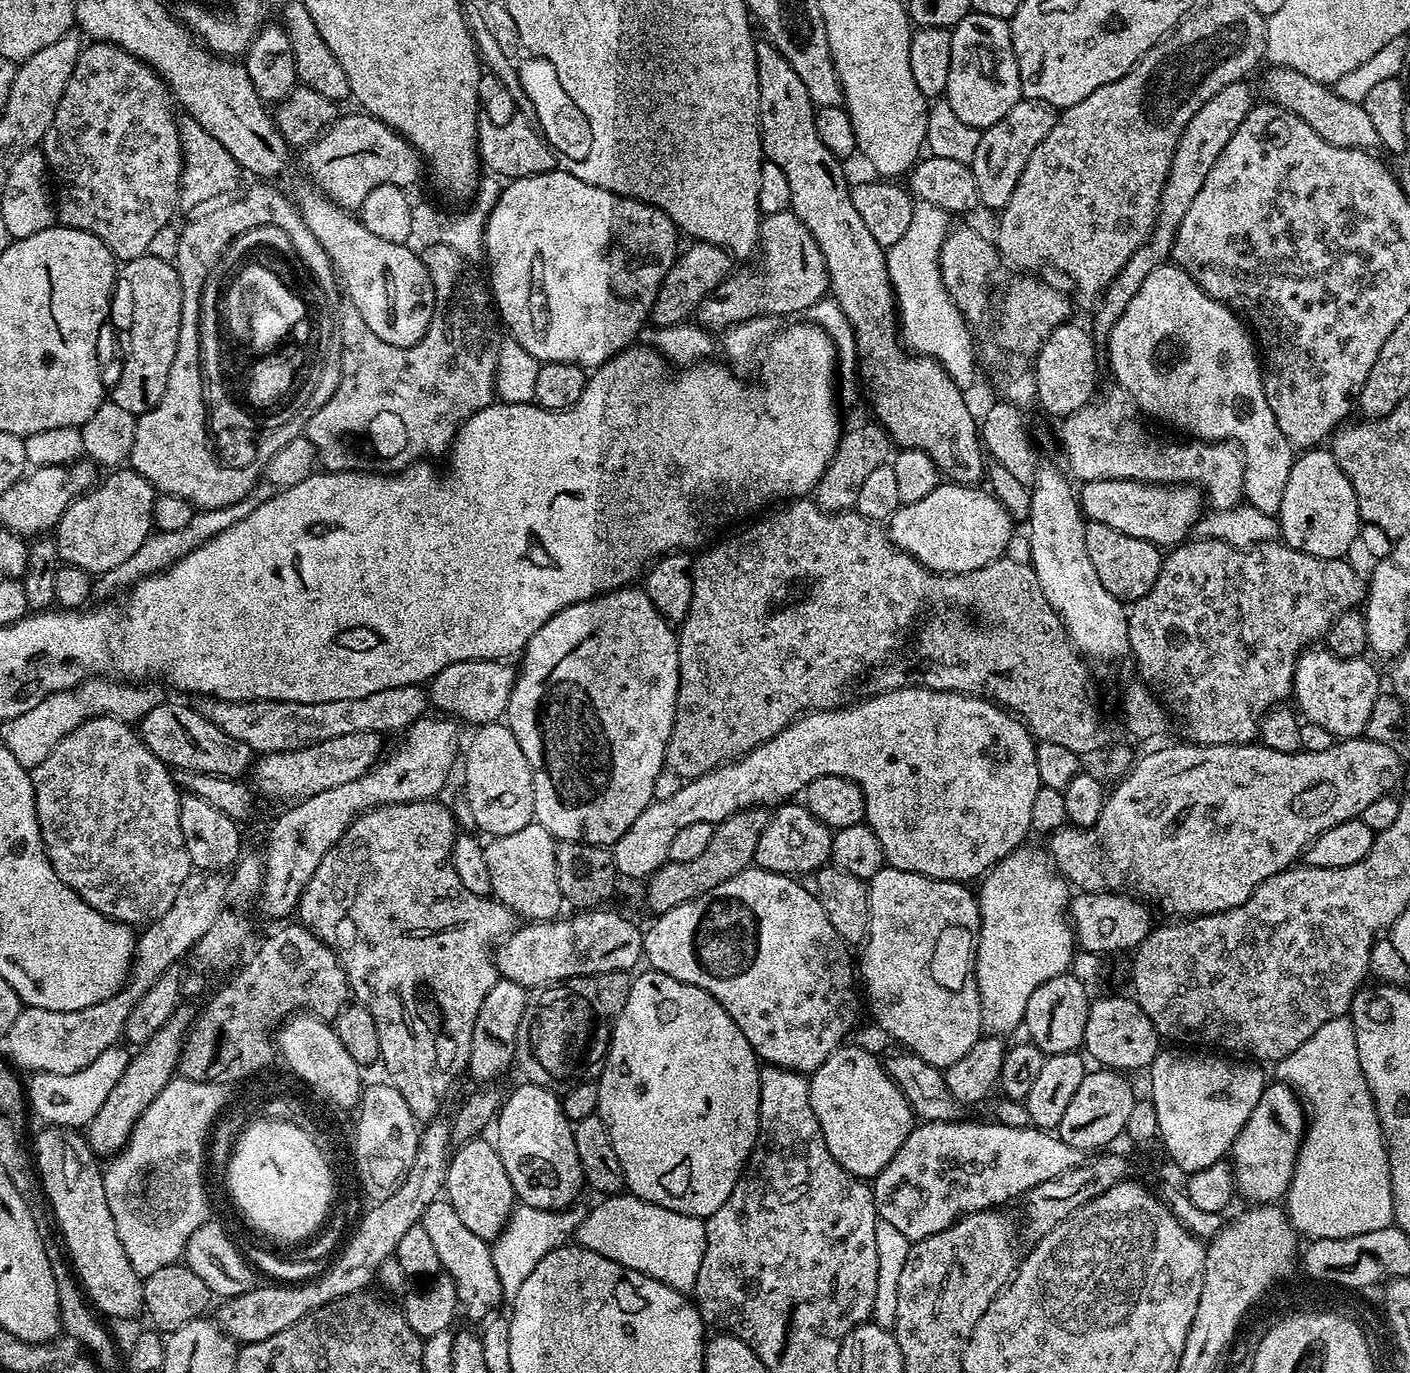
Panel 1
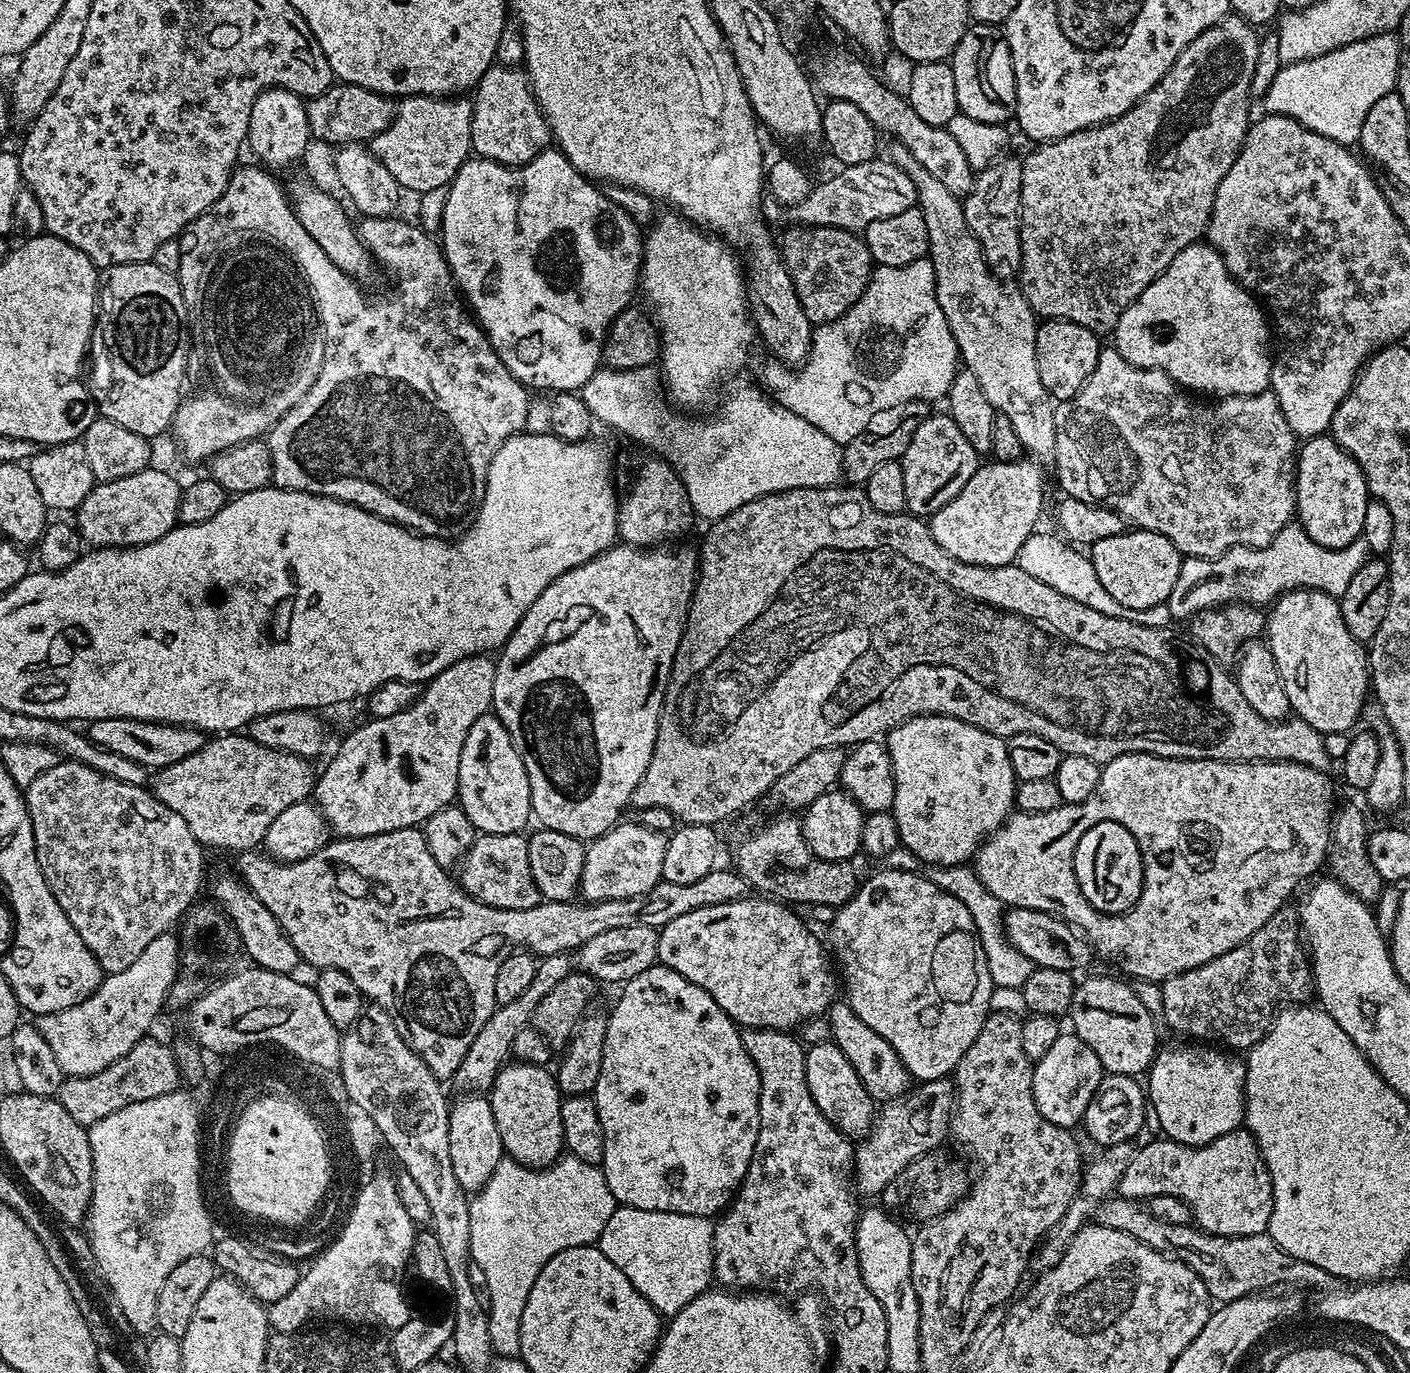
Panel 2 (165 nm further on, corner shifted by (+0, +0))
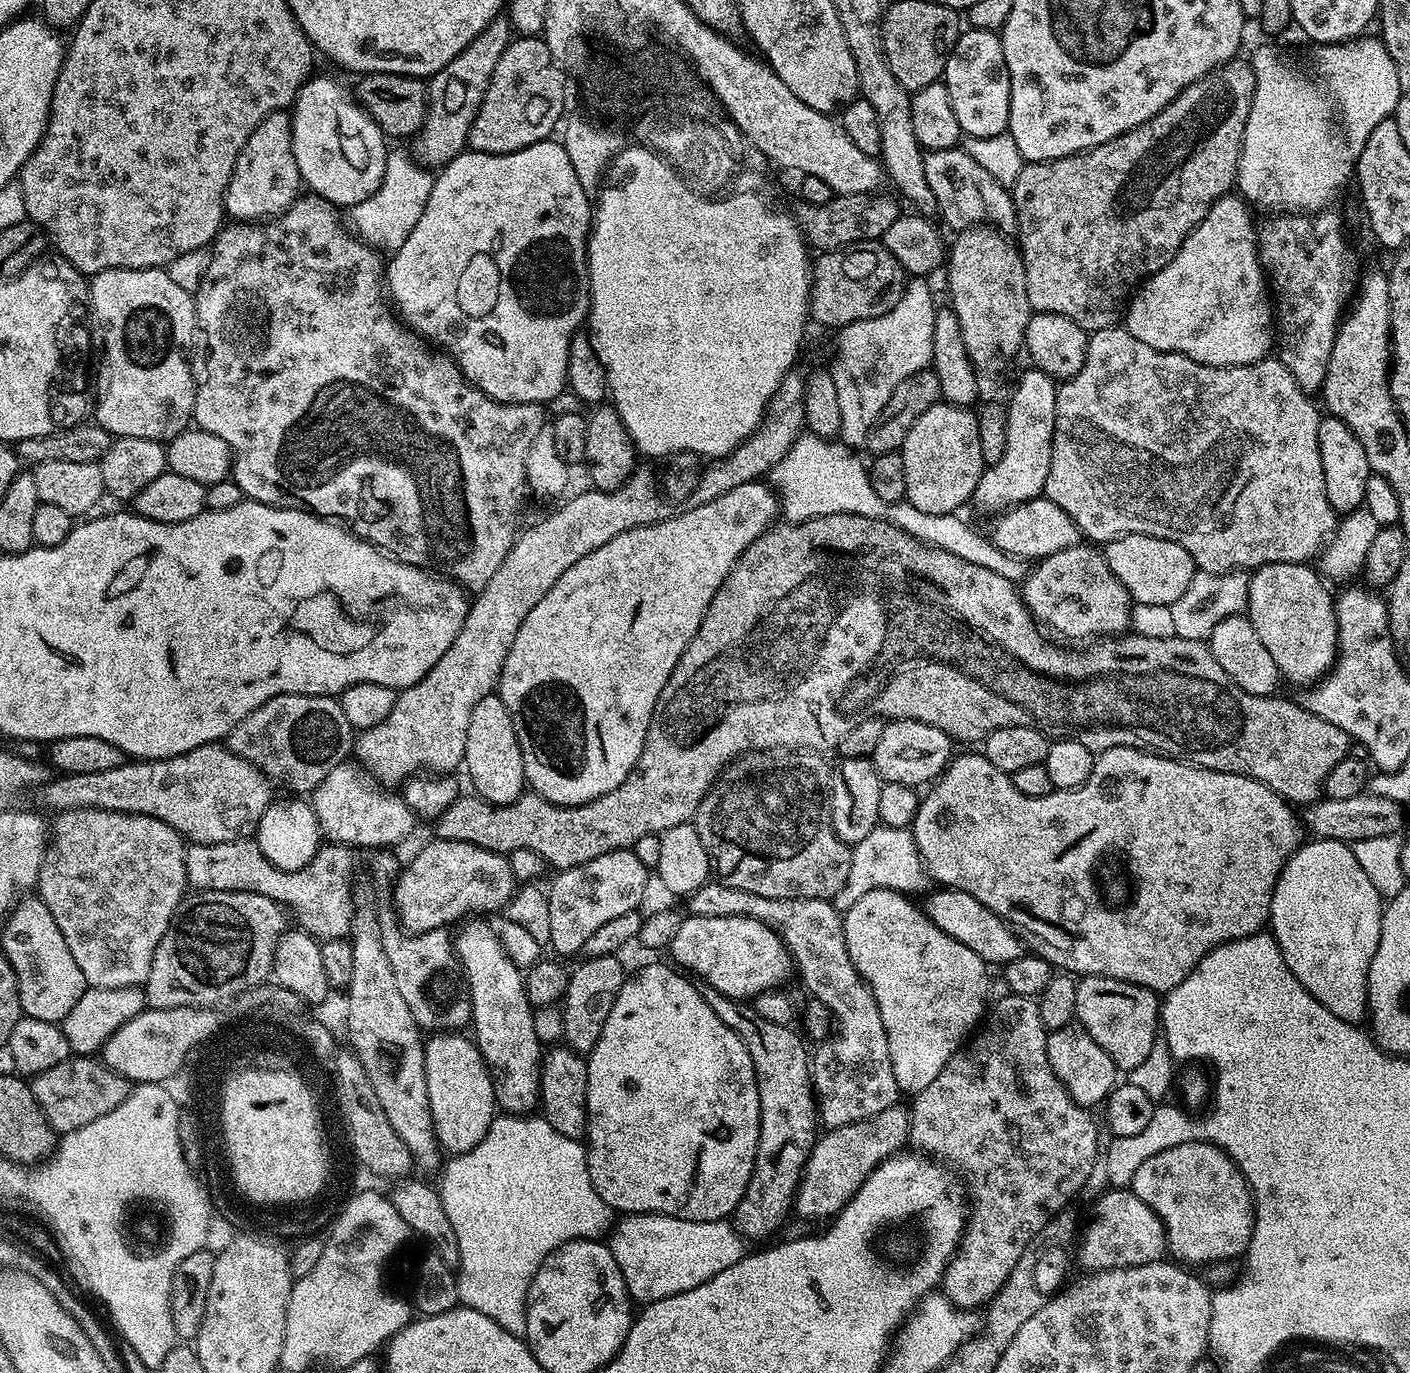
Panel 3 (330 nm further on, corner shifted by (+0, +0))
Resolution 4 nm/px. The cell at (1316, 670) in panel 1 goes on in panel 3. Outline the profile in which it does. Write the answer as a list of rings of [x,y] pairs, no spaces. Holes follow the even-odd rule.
[[[1308,562],[1264,564],[1251,573],[1248,582],[1247,618],[1254,626],[1262,646],[1270,650],[1270,658],[1274,658],[1274,666],[1278,666],[1281,677],[1285,681],[1290,680],[1294,684],[1300,684],[1299,686],[1311,686],[1326,676],[1336,662],[1337,653],[1338,626],[1334,596],[1333,593],[1328,593],[1329,585],[1322,579],[1321,573],[1315,567],[1312,569],[1312,566]]]

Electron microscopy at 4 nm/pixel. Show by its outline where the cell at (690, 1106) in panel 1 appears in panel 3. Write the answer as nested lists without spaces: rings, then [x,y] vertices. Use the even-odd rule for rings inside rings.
[[[648,964],[645,968],[638,969],[633,976],[631,973],[625,979],[622,990],[618,990],[618,998],[614,998],[614,1006],[610,1006],[610,1014],[602,1026],[602,1034],[598,1042],[593,1046],[592,1051],[587,1053],[586,1151],[590,1182],[594,1182],[594,1190],[598,1190],[598,1198],[602,1198],[602,1202],[606,1202],[620,1214],[655,1212],[658,1216],[673,1216],[690,1222],[728,1220],[735,1213],[742,1194],[746,1194],[746,1186],[750,1182],[756,1165],[756,1151],[760,1137],[760,1103],[756,1075],[742,1038],[738,1038],[738,1034],[734,1034],[734,1030],[730,1030],[730,1026],[726,1026],[726,1022],[722,1022],[722,1018],[718,1018],[714,1010],[710,1010],[706,998],[702,998],[699,987],[695,983],[692,985],[693,981],[683,971],[672,968],[667,968],[664,964]]]

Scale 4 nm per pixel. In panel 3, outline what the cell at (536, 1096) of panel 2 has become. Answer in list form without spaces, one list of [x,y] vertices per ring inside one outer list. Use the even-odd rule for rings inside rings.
[[[487,919],[469,920],[472,920],[469,924],[459,925],[454,947],[472,1003],[470,1028],[476,1031],[474,1043],[492,1076],[497,1105],[505,1113],[523,1116],[531,1113],[540,1099],[542,1063],[542,1045],[535,1033],[533,1007],[524,989],[525,973],[506,954],[497,929],[484,921]]]

